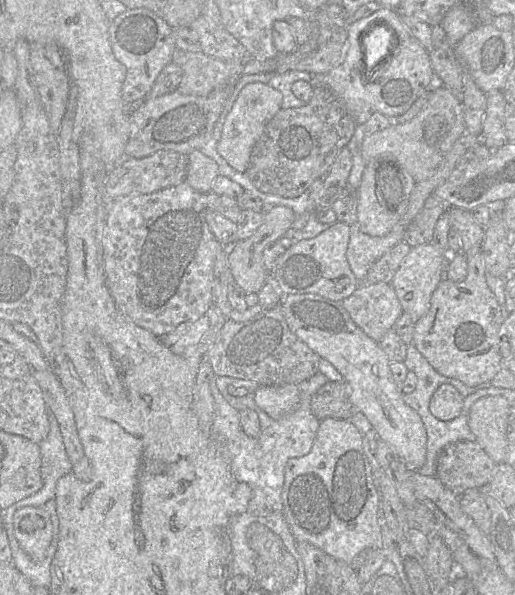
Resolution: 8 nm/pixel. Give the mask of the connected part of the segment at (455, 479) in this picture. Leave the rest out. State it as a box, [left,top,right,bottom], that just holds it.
[435,441,497,496]

